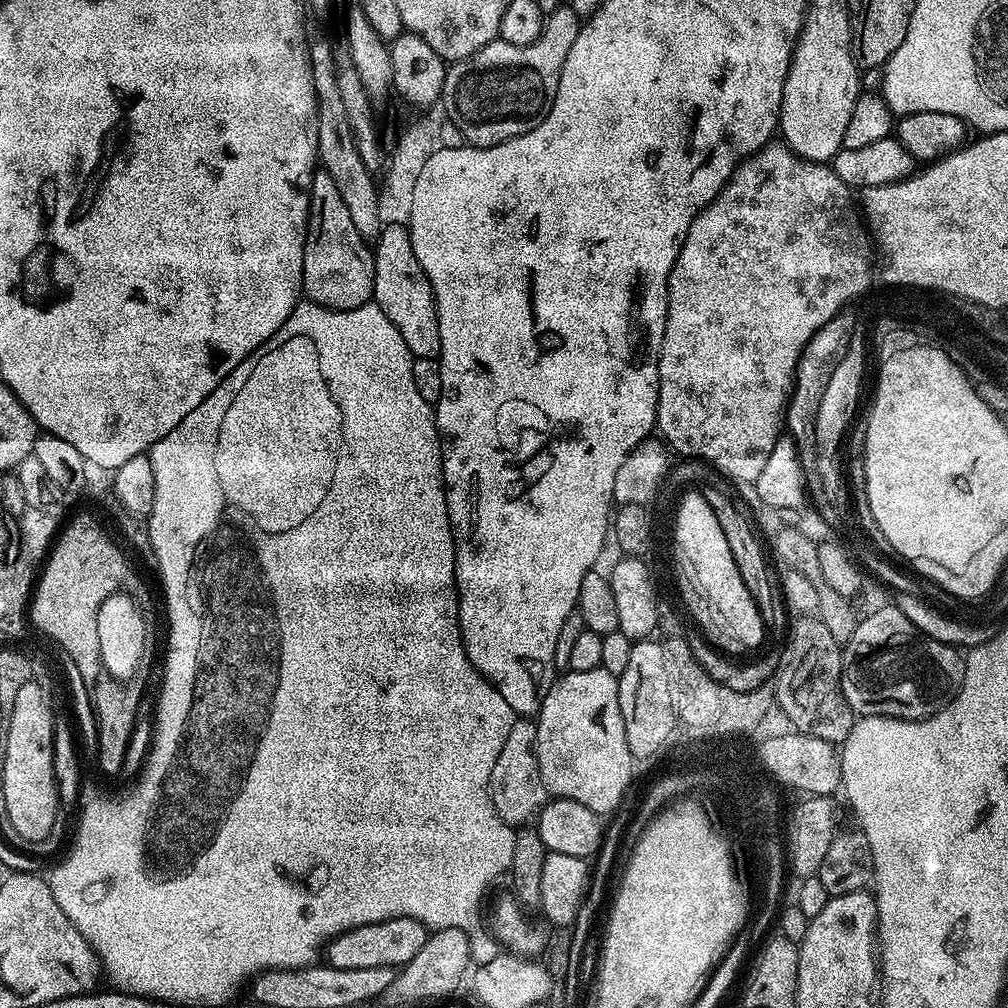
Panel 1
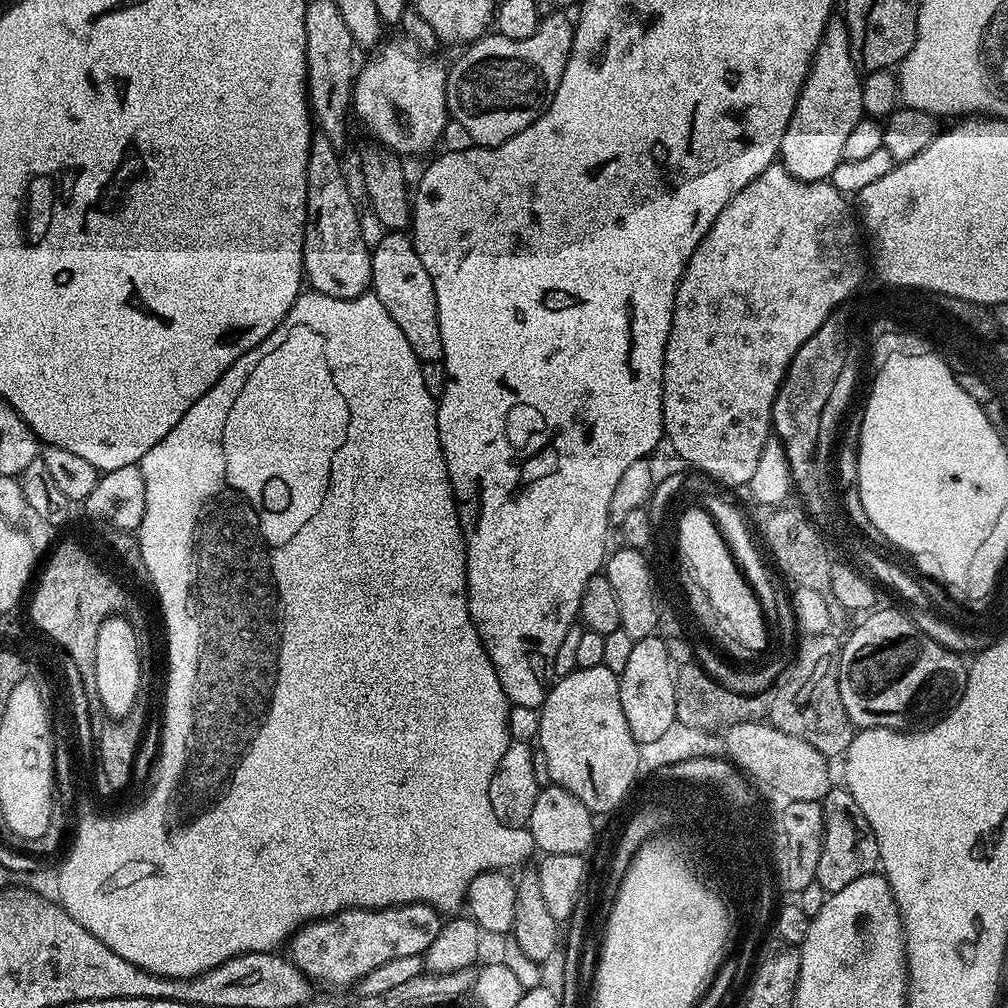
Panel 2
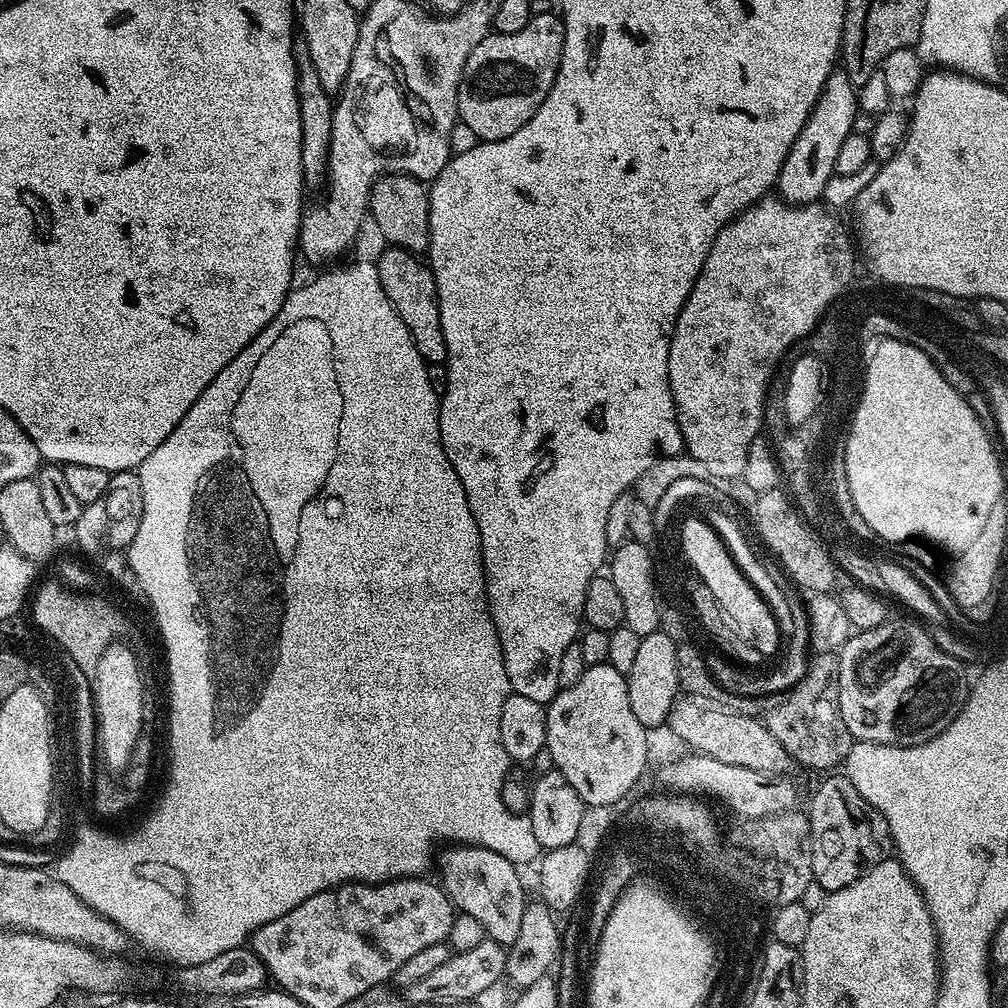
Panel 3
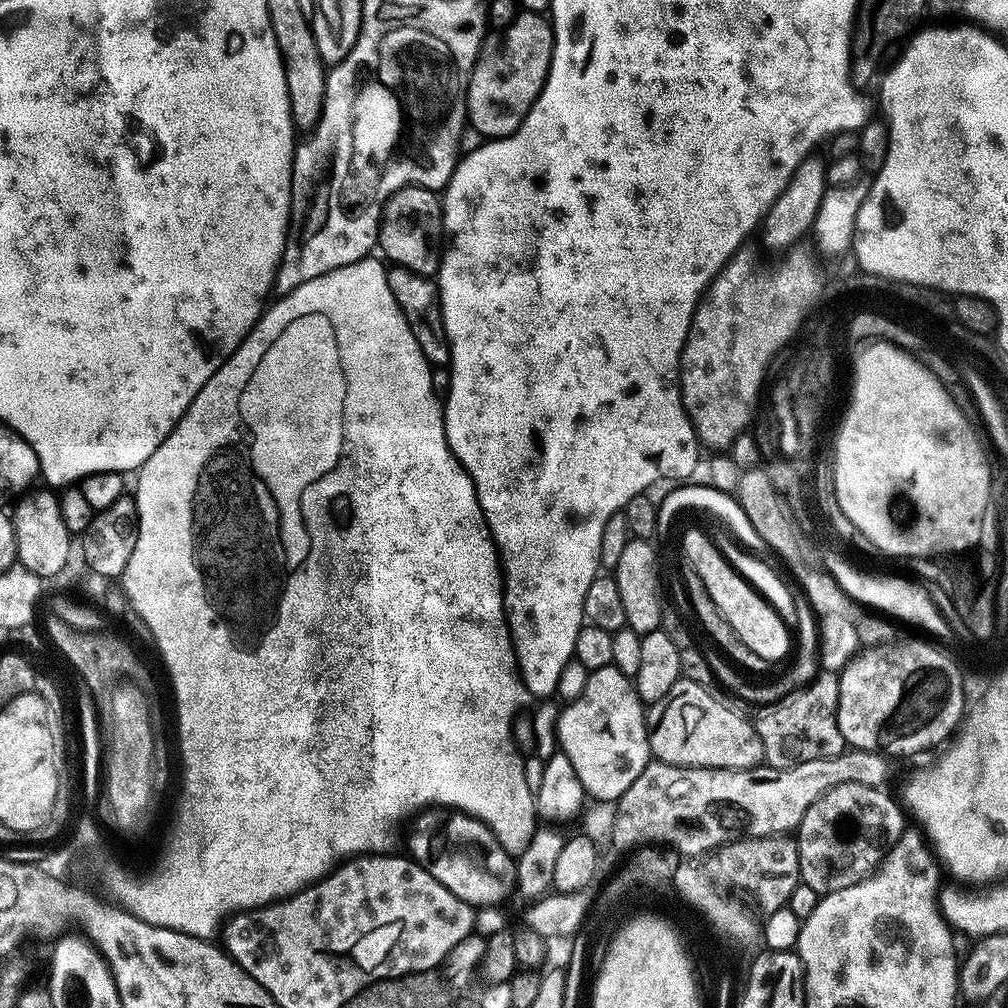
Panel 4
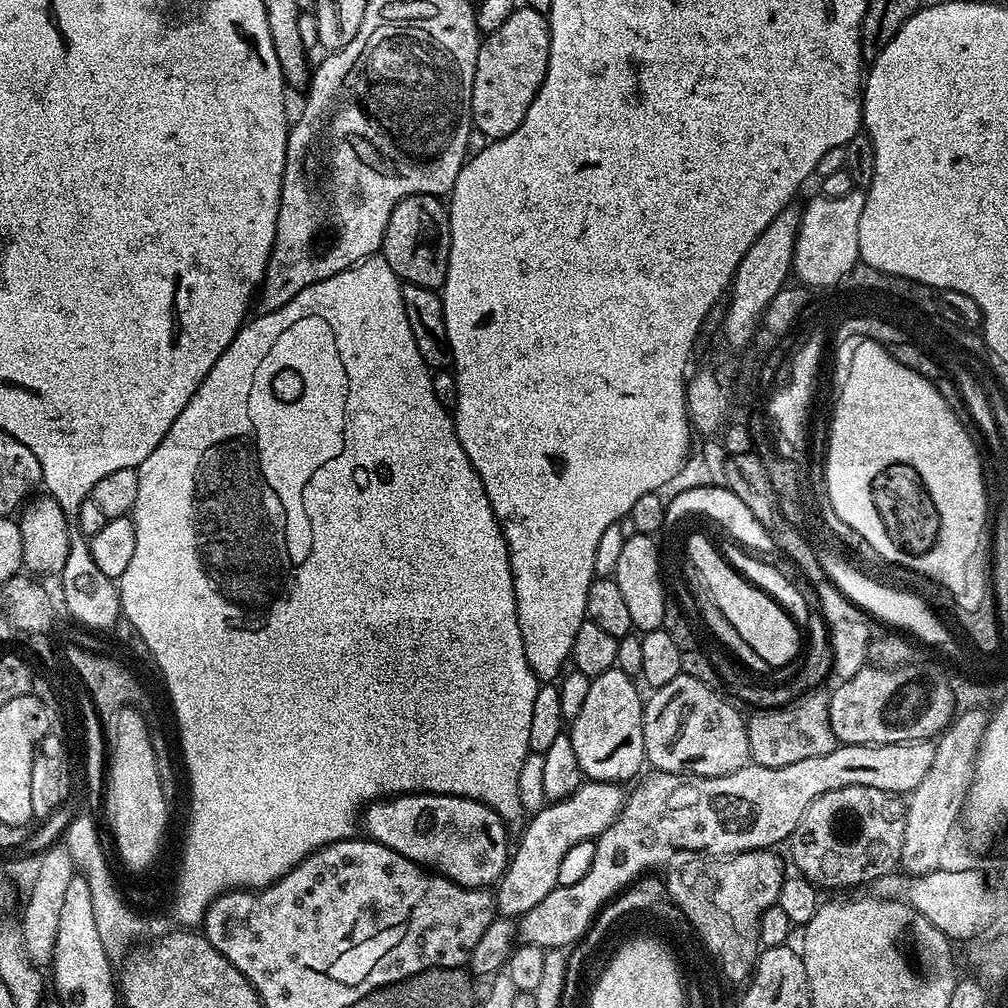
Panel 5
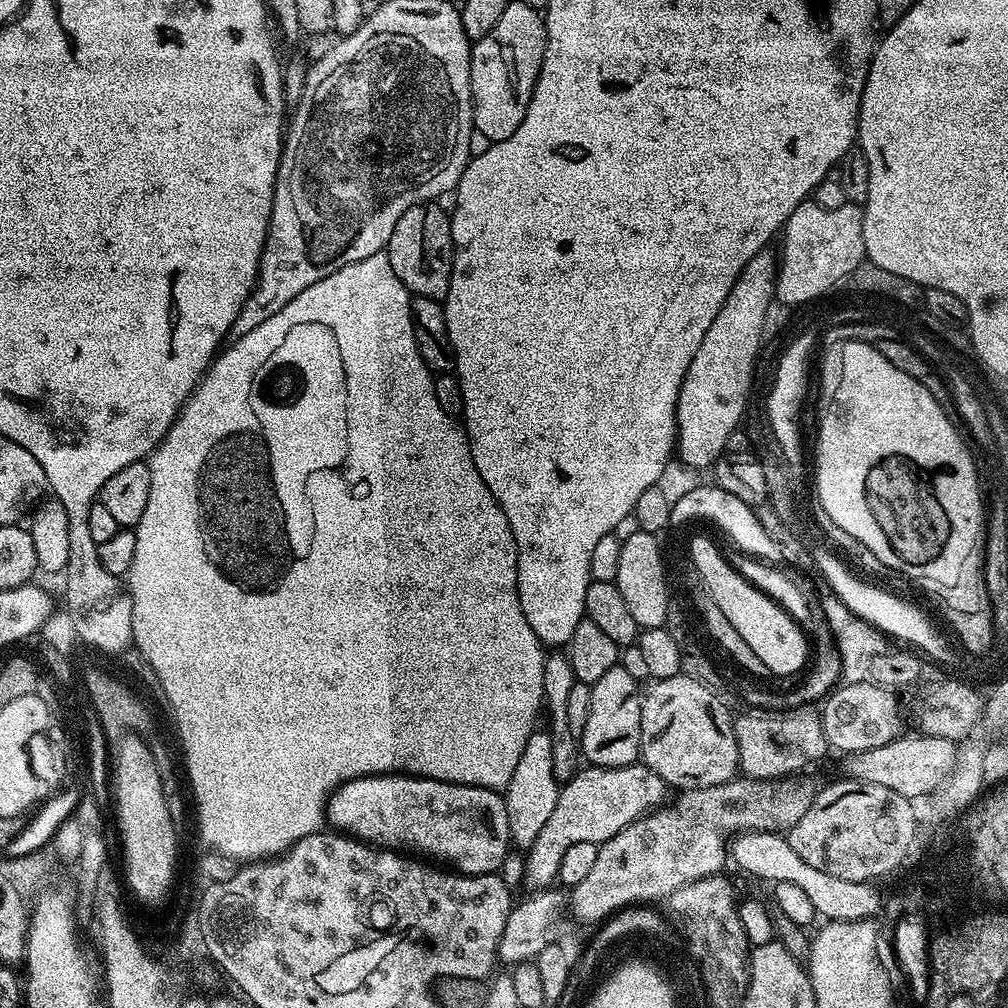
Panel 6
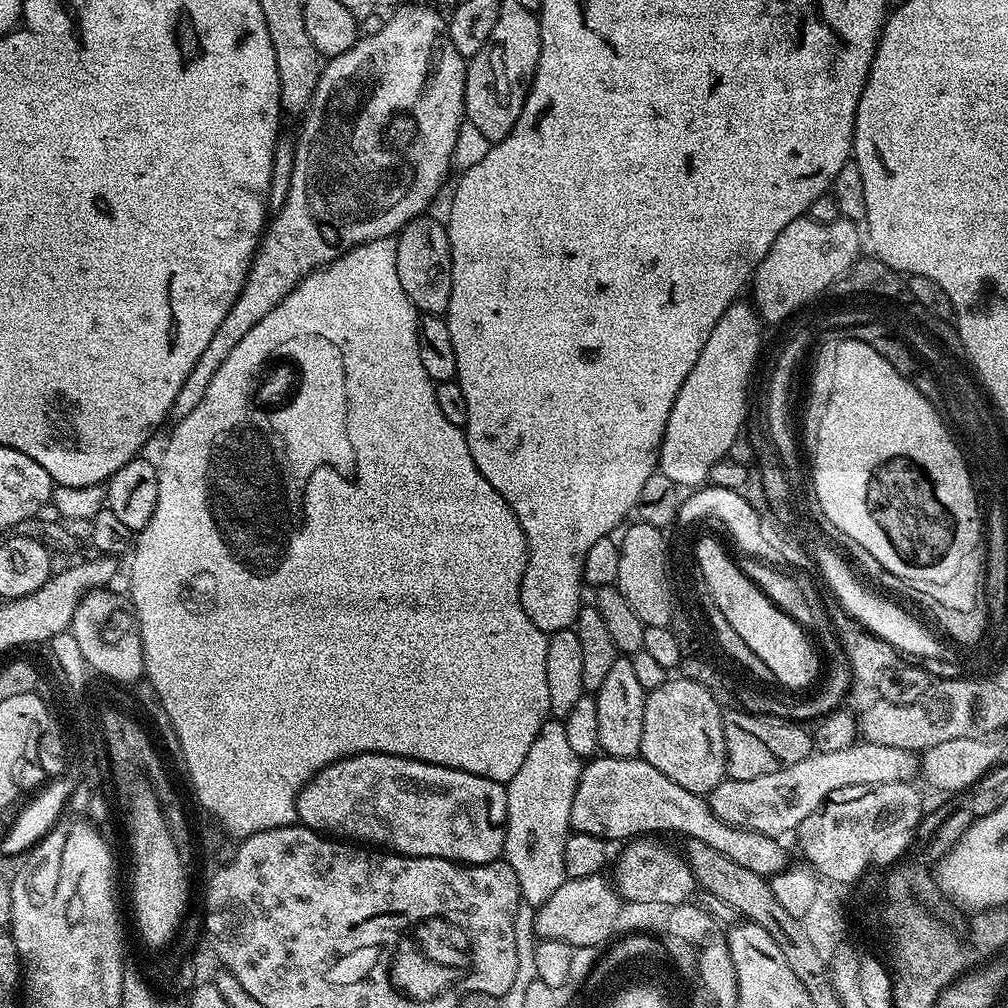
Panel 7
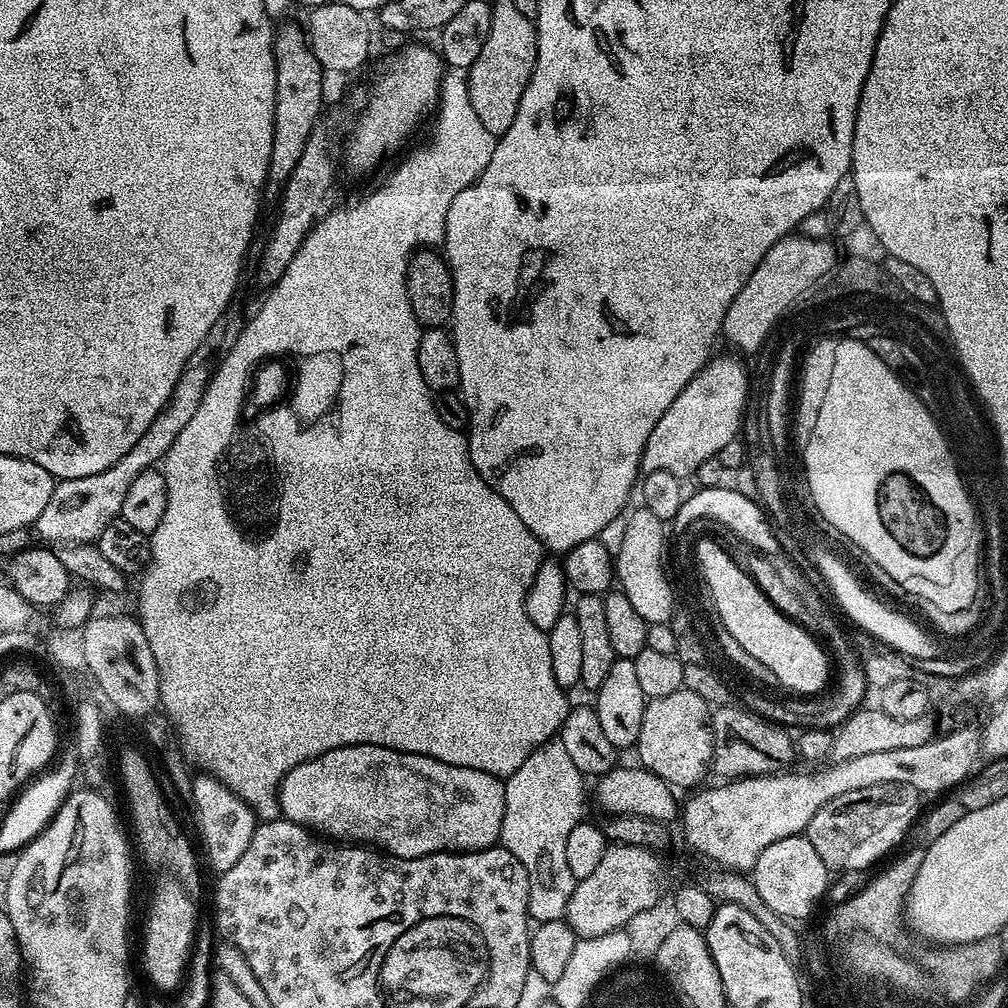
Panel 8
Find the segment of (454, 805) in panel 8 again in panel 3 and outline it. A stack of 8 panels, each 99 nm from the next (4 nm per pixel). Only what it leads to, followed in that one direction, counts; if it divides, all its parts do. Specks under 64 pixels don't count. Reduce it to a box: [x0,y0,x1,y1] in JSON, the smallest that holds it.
[438,844,526,946]

